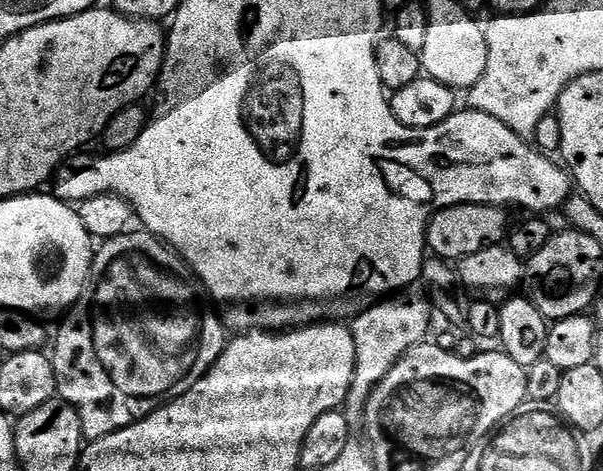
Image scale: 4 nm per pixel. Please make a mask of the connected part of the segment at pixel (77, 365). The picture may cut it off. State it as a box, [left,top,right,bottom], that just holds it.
[49,228,229,442]

